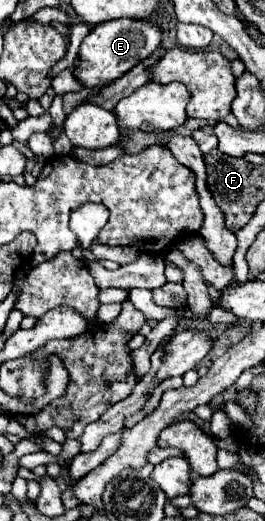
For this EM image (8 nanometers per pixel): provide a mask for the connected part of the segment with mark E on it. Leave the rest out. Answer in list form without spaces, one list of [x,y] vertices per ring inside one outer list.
[[[110,20],[106,24],[98,24],[90,30],[90,34],[82,40],[76,70],[76,80],[86,88],[102,88],[118,76],[124,76],[130,68],[152,56],[152,52],[160,46],[160,30],[158,26],[144,20]]]

